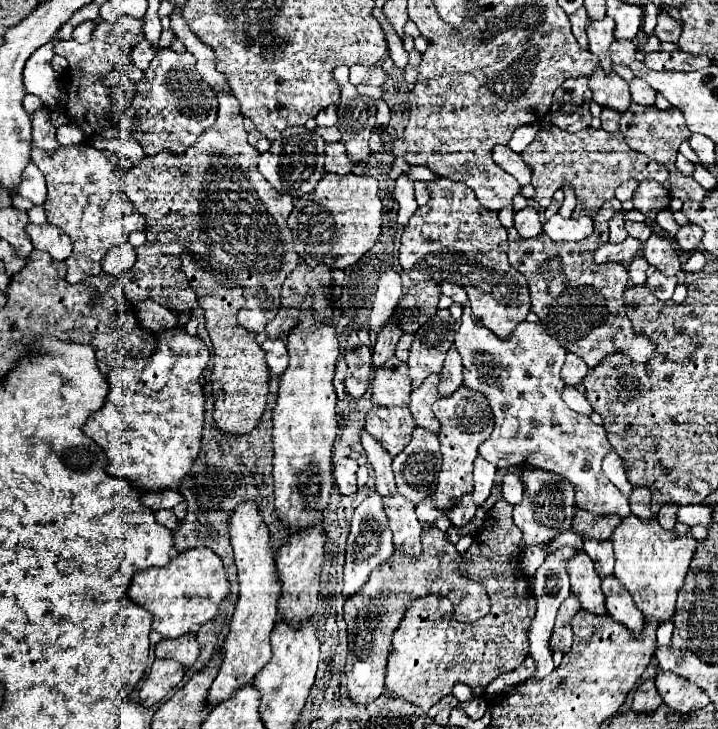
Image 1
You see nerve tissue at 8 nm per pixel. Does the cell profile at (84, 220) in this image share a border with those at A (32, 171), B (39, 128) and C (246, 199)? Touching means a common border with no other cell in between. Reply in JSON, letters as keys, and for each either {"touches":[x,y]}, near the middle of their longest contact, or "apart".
{"A":{"touches":[44,179]},"B":{"touches":[45,151]},"C":{"touches":[130,199]}}

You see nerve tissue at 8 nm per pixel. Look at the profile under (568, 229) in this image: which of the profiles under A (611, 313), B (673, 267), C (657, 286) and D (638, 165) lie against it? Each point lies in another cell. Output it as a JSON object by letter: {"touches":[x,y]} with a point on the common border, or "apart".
{"A":{"touches":[564,241]},"B":"apart","C":"apart","D":{"touches":[583,215]}}

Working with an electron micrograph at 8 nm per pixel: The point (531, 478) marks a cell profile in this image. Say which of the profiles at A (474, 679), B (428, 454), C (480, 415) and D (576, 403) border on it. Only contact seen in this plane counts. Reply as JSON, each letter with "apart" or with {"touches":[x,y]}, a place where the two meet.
{"A":{"touches":[516,526]},"B":"apart","C":"apart","D":"apart"}

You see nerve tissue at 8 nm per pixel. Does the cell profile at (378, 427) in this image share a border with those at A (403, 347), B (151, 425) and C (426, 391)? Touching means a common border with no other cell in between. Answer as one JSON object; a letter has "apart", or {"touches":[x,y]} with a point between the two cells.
{"A":"apart","B":"apart","C":{"touches":[412,415]}}

